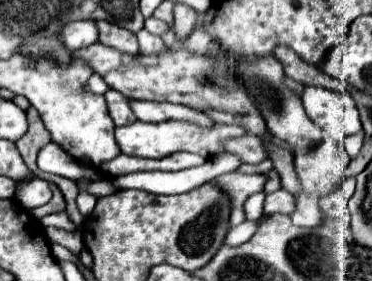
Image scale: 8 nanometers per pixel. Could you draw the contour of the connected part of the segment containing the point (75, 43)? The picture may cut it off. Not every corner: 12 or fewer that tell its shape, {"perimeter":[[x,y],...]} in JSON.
{"perimeter":[[95,21],[67,23],[59,33],[65,49],[75,51],[97,41]]}

